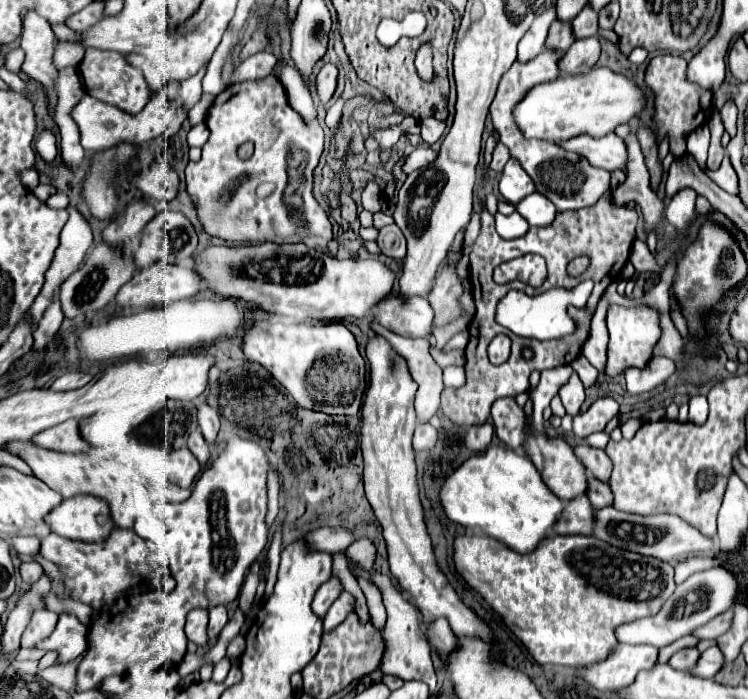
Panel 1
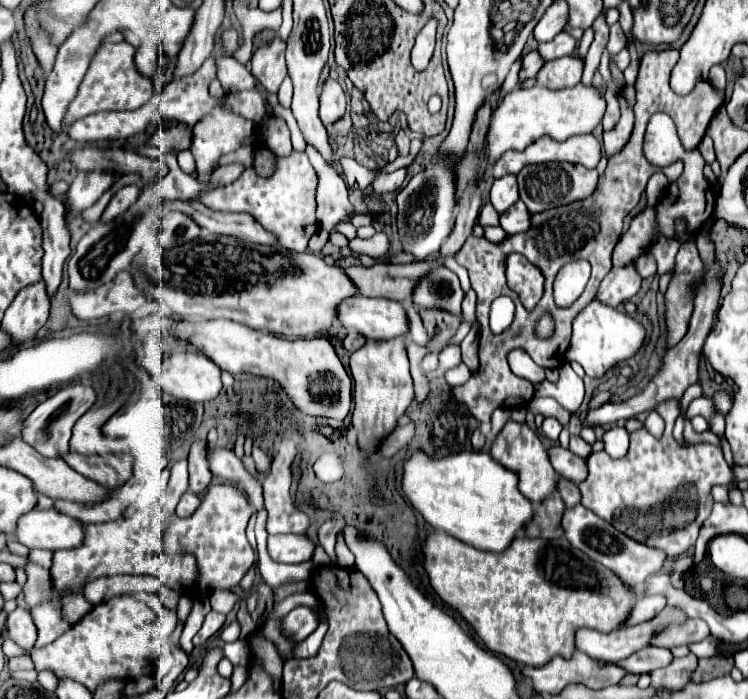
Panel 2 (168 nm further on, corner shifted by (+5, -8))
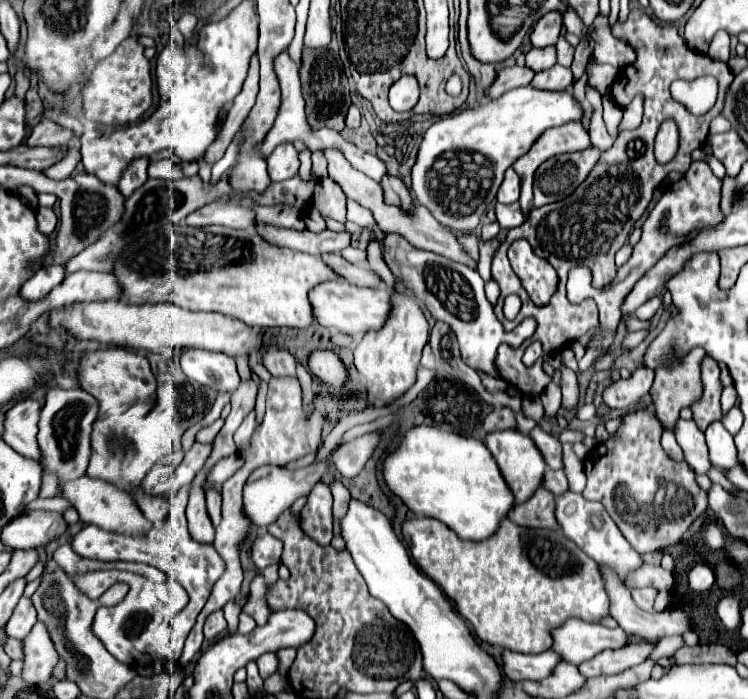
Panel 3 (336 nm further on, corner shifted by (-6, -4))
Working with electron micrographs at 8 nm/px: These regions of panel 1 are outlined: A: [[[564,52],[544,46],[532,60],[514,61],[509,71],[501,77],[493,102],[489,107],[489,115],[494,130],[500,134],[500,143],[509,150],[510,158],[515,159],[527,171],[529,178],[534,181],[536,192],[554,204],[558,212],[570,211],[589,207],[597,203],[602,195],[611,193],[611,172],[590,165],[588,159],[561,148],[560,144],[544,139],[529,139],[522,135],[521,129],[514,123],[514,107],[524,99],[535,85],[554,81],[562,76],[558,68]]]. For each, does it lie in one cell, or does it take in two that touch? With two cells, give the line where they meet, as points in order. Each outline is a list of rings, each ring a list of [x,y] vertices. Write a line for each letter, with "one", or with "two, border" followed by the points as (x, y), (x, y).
A: one

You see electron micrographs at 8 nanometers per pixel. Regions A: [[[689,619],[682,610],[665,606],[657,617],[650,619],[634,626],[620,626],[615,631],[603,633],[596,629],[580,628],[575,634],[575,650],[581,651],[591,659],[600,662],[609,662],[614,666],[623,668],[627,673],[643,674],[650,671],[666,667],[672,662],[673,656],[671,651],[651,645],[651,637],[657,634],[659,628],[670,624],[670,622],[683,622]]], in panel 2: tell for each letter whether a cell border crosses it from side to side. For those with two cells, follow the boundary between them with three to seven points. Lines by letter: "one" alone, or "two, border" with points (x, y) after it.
A: two, border (650, 645), (644, 646), (627, 657), (612, 663)

